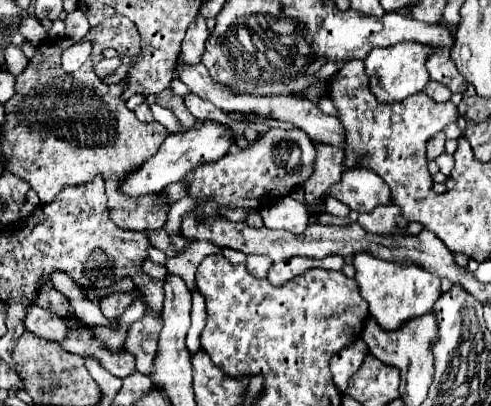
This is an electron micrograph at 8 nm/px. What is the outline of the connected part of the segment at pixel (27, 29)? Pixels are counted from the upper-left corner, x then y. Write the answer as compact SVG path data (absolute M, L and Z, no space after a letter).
M23 17L19 23L19 31L33 47L39 47L47 39L47 31L35 17Z

